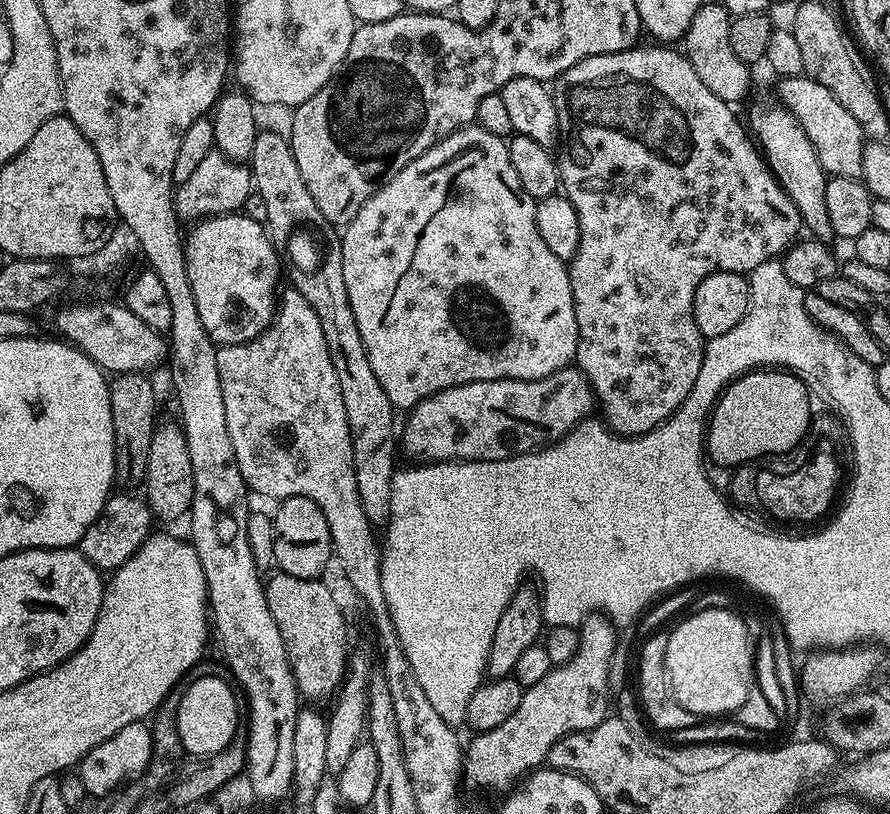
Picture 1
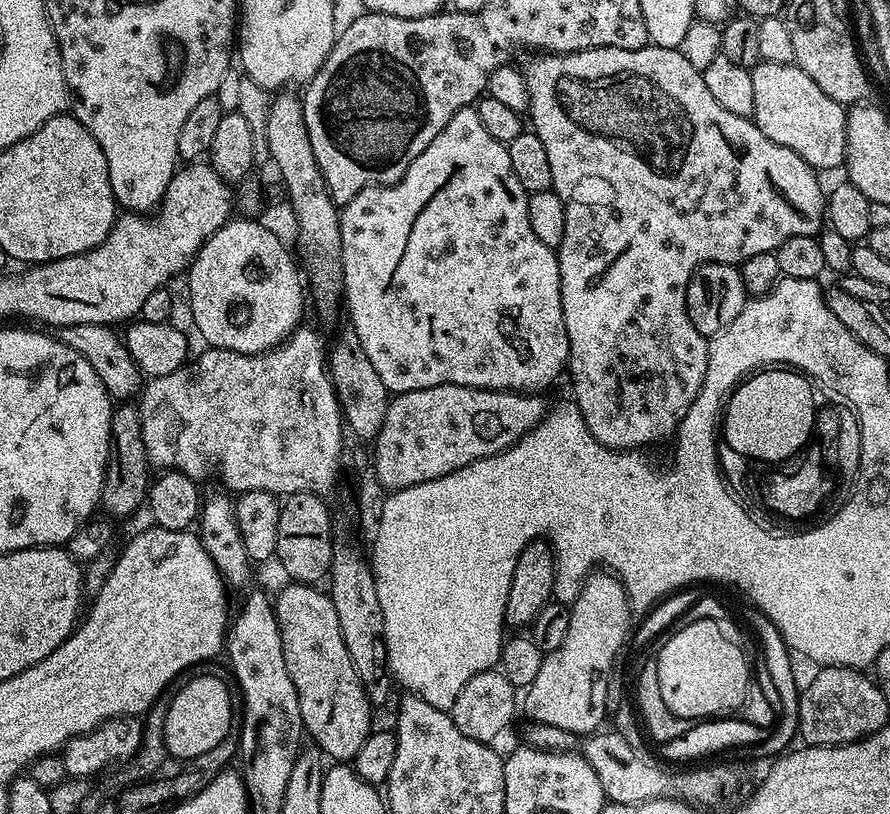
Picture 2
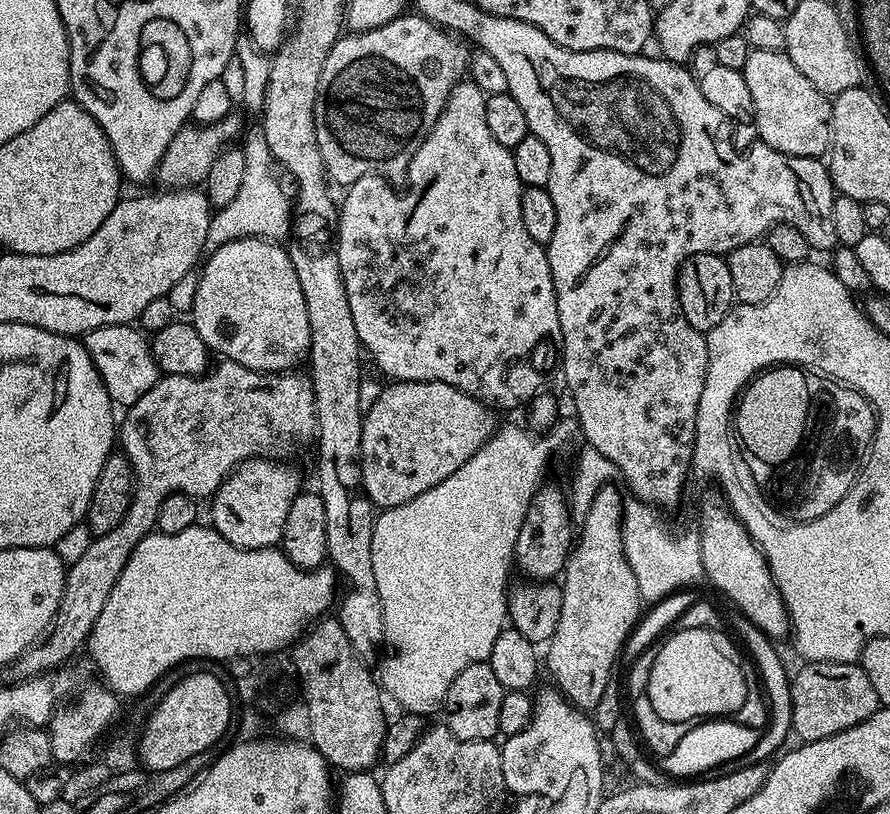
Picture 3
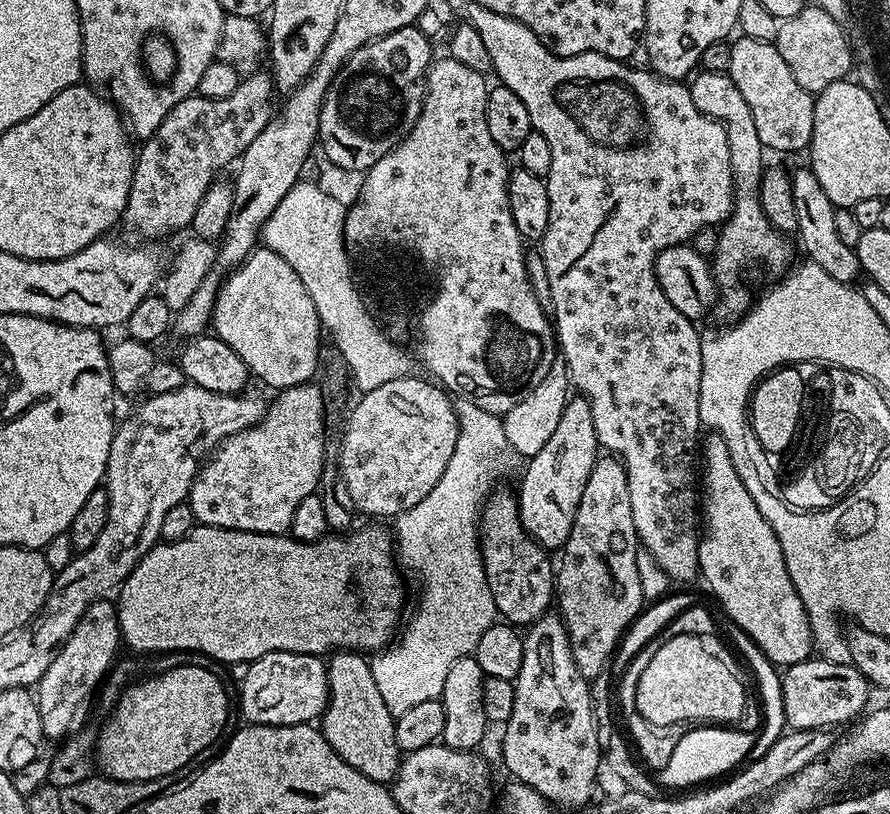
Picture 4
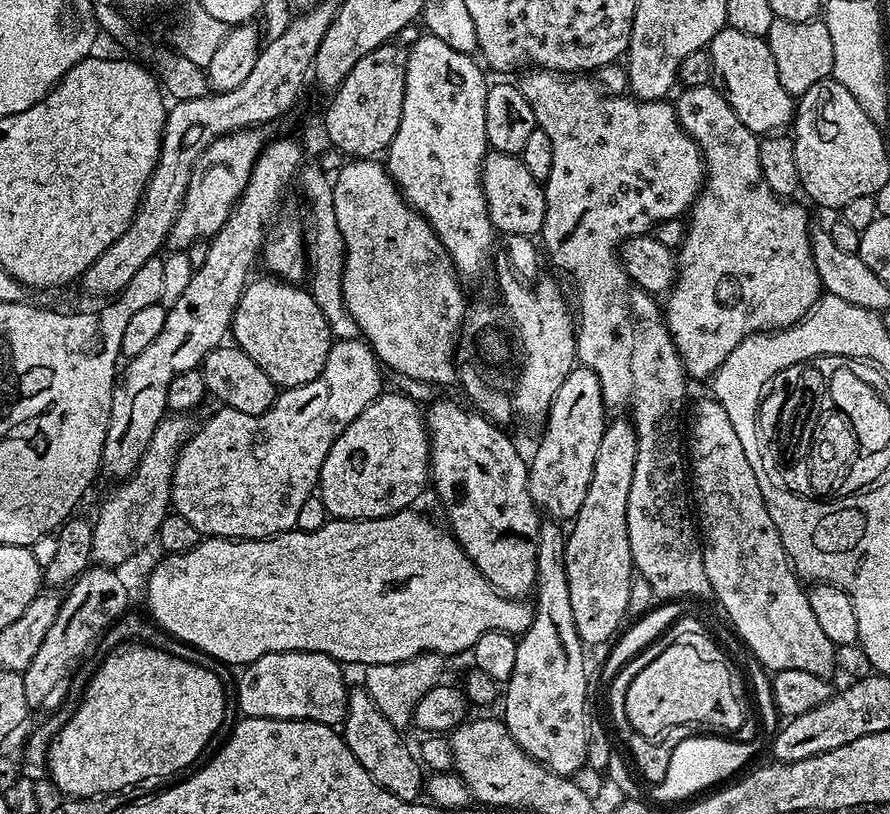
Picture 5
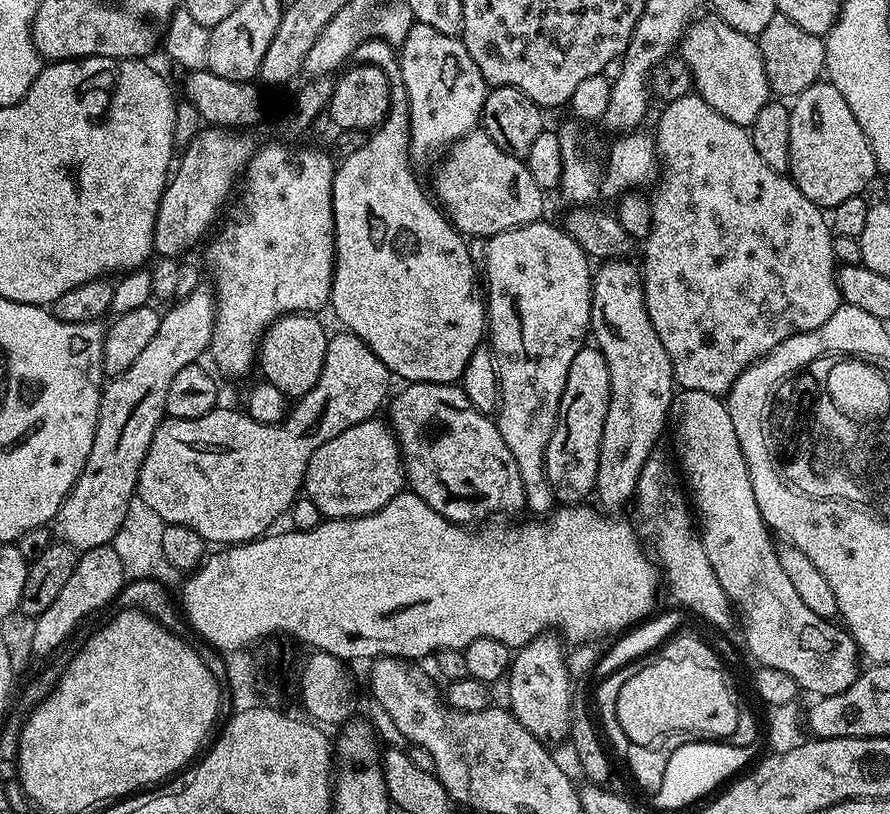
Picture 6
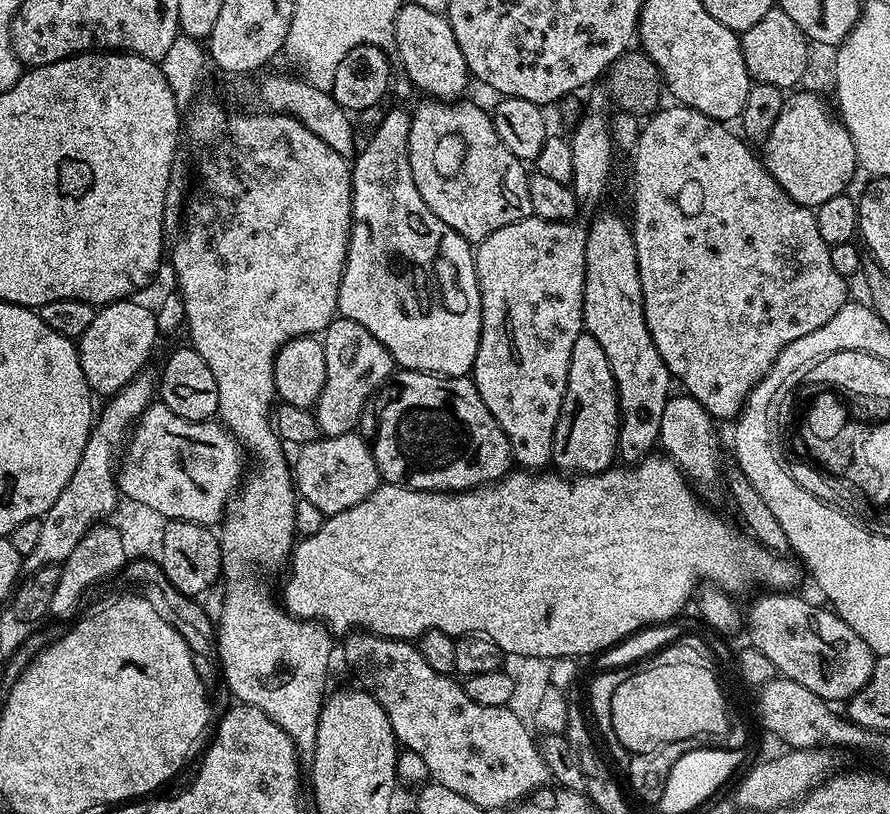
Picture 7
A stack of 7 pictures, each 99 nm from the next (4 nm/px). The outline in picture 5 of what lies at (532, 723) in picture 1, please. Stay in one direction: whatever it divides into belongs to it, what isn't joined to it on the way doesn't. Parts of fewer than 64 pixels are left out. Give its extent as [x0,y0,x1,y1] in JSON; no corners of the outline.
[563,419,637,646]

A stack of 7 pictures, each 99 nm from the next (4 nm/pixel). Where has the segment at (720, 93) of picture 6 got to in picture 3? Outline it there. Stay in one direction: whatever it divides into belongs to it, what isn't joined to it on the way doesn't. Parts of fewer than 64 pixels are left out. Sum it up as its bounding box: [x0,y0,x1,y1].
[742,48,832,158]

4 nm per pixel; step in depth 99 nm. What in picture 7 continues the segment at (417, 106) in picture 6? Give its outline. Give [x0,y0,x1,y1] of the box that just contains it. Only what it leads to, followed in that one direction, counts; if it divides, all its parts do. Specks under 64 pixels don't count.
[394,2,470,102]

